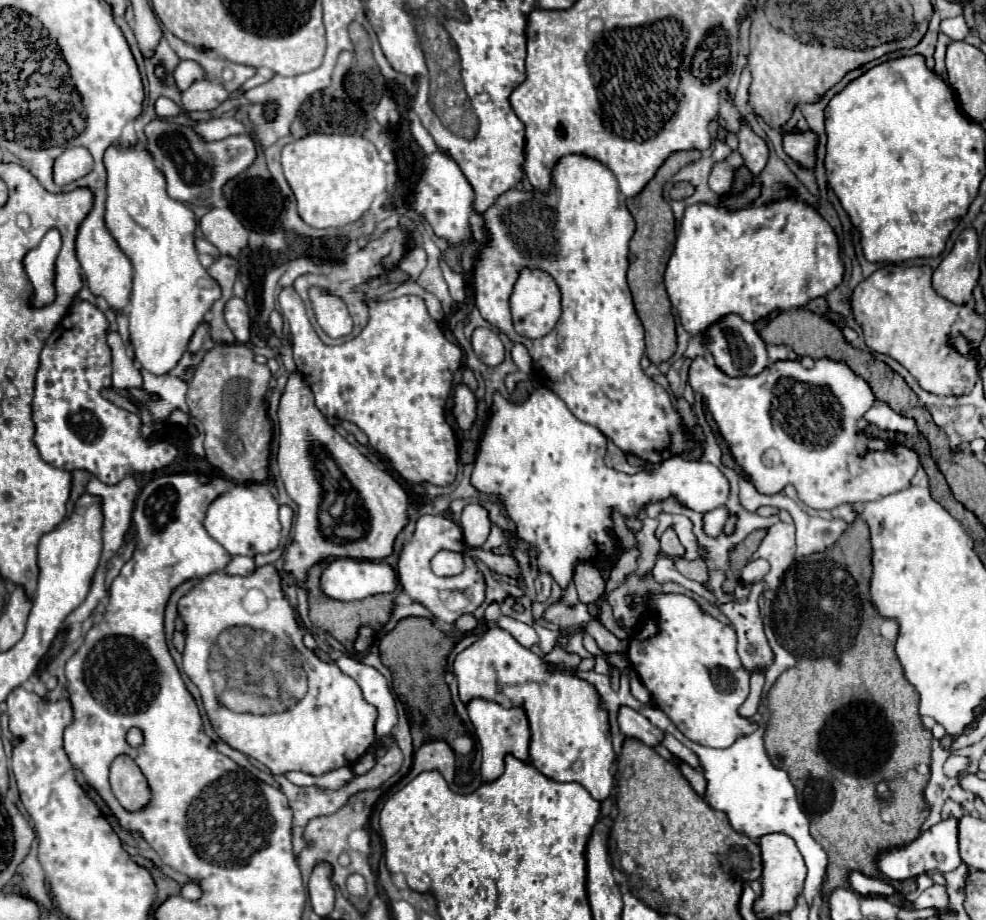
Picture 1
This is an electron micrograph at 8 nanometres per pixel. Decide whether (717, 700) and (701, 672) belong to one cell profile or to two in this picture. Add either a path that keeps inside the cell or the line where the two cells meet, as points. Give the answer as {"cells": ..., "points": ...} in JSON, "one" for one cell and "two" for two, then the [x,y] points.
{"cells":"one","points":[[704,687]]}

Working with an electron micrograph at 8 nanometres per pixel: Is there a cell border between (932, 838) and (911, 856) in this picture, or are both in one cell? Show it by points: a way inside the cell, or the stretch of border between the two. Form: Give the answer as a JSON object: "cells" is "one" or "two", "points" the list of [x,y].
{"cells":"one","points":[[920,848]]}

